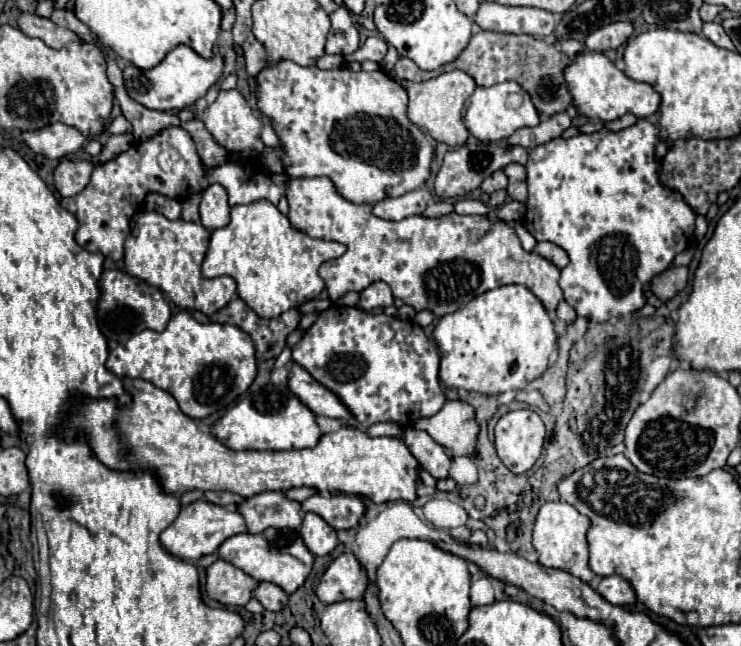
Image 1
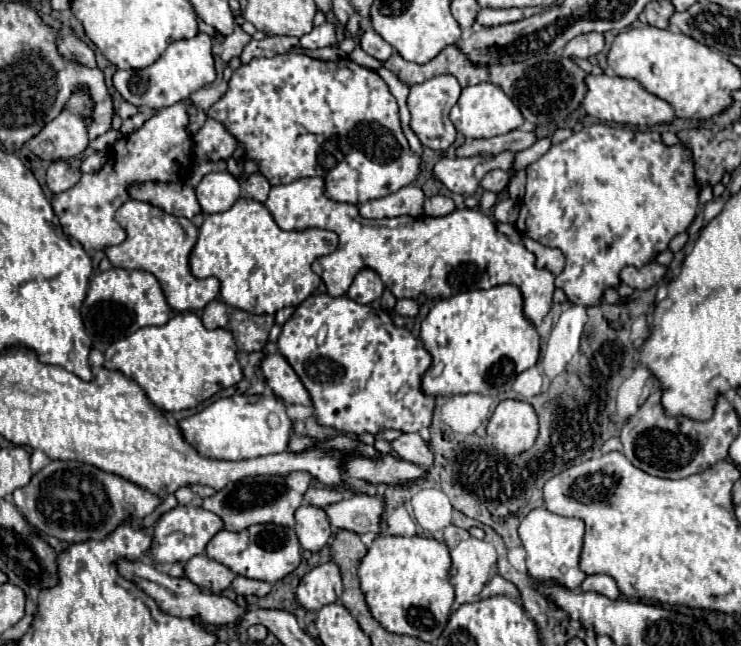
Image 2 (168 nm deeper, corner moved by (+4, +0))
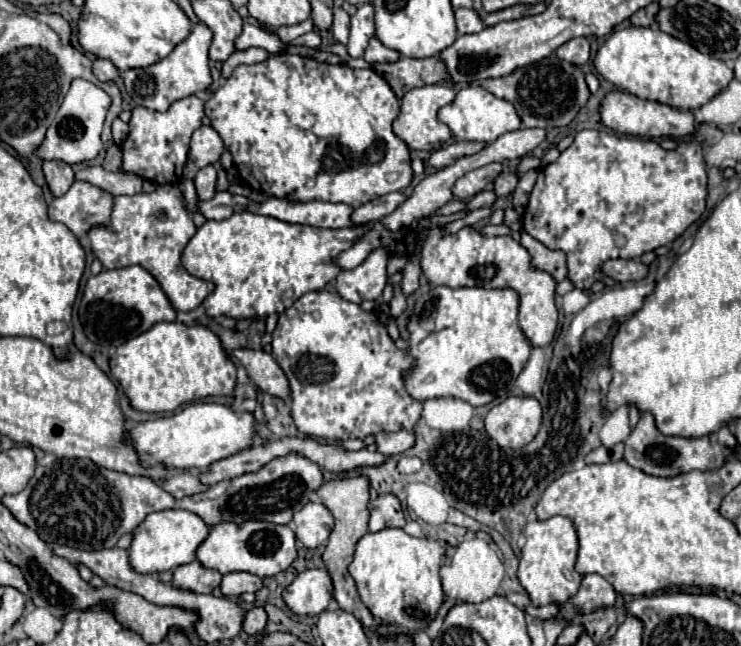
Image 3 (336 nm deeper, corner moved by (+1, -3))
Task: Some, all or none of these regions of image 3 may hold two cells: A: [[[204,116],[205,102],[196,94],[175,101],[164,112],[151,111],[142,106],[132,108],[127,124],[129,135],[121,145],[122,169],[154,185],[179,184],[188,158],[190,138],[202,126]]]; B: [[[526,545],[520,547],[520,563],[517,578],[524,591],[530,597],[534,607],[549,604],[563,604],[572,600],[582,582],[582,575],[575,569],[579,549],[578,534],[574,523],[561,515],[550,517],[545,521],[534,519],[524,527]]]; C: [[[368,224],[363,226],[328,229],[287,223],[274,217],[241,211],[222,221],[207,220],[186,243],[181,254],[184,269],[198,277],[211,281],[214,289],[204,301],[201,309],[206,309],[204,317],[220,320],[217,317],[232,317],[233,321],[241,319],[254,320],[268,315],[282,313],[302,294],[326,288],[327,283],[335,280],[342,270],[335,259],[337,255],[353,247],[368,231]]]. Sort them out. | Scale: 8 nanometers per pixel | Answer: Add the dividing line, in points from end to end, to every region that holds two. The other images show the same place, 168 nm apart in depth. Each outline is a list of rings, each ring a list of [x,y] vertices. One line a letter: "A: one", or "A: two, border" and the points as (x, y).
A: one
B: one
C: one

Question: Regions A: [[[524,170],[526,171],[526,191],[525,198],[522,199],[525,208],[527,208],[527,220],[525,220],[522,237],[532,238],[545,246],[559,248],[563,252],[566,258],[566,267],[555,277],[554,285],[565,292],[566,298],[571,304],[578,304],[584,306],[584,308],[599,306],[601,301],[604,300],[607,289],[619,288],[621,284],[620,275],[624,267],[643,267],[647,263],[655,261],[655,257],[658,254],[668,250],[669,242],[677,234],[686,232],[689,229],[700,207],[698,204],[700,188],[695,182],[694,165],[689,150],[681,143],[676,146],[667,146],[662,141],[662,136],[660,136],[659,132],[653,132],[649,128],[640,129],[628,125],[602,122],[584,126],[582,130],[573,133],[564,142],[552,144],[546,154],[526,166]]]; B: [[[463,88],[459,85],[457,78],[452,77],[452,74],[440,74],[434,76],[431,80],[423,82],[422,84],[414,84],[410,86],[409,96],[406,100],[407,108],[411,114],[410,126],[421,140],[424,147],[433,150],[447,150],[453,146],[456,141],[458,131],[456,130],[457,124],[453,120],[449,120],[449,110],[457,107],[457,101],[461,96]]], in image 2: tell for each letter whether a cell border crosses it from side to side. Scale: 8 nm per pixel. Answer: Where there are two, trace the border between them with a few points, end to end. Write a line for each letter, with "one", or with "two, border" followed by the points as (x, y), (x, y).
A: one
B: one

